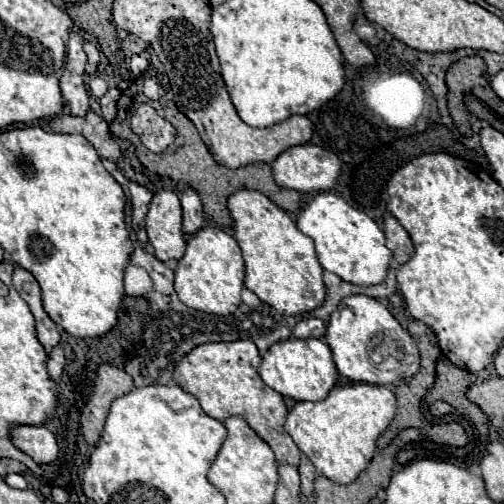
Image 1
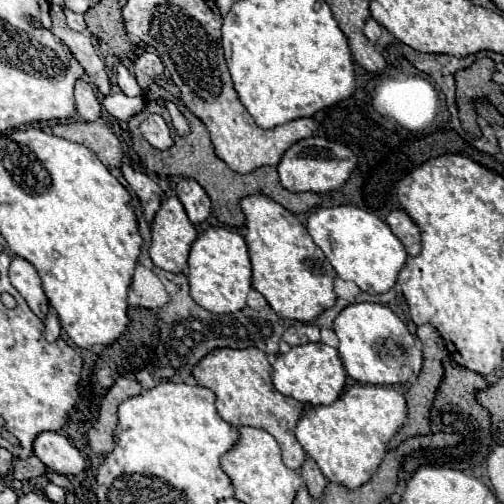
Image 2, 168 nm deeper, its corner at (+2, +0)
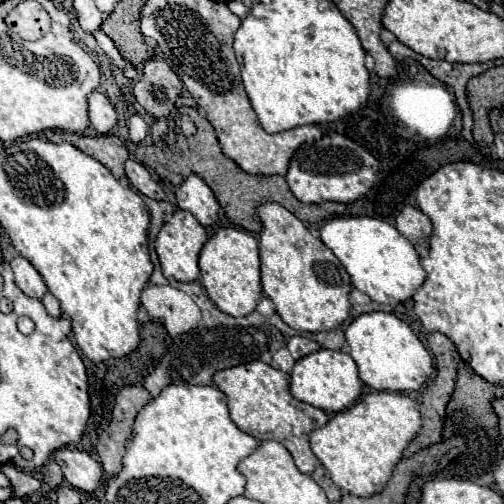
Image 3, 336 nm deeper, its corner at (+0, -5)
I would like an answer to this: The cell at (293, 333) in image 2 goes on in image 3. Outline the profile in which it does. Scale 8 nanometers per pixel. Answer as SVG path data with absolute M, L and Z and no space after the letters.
M293 336L293 338L287 342L287 348L289 348L291 356L293 356L295 360L299 360L299 358L311 354L311 352L317 352L321 346L319 346L317 342L313 342L313 340L305 338L305 336Z

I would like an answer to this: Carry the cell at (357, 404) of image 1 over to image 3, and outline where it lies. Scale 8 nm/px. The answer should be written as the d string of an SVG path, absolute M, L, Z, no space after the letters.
M371 392L359 398L351 408L335 414L327 426L311 432L311 448L341 490L369 498L385 488L393 468L403 458L403 450L419 428L421 412L409 396L397 392Z

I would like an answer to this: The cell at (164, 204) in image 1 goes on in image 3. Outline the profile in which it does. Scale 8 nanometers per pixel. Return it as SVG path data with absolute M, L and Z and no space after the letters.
M175 210L173 216L165 222L165 226L161 228L161 232L157 234L157 240L155 240L155 252L159 256L165 278L169 282L173 282L173 280L177 280L177 282L199 280L197 260L199 260L199 252L201 252L205 242L207 242L207 232L195 220L195 216L185 212L185 210Z

